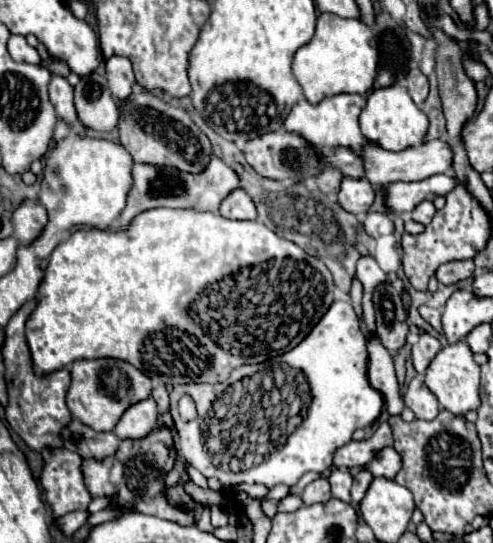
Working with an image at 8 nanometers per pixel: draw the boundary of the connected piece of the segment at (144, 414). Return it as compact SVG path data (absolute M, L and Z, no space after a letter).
M148 397L148 399L142 399L142 401L130 405L124 411L118 425L114 427L114 433L118 439L122 439L122 437L144 437L146 433L150 433L150 429L154 429L156 419L158 419L156 403L152 397Z

